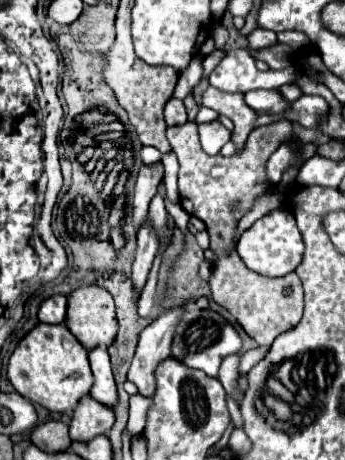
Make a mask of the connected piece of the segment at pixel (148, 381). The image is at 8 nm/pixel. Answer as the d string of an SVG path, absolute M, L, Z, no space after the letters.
M186 306L168 310L140 334L140 342L138 342L130 372L128 372L128 380L136 384L140 396L146 396L146 398L154 396L156 392L154 372L158 364L170 356L170 344L176 330L176 322L184 308Z

